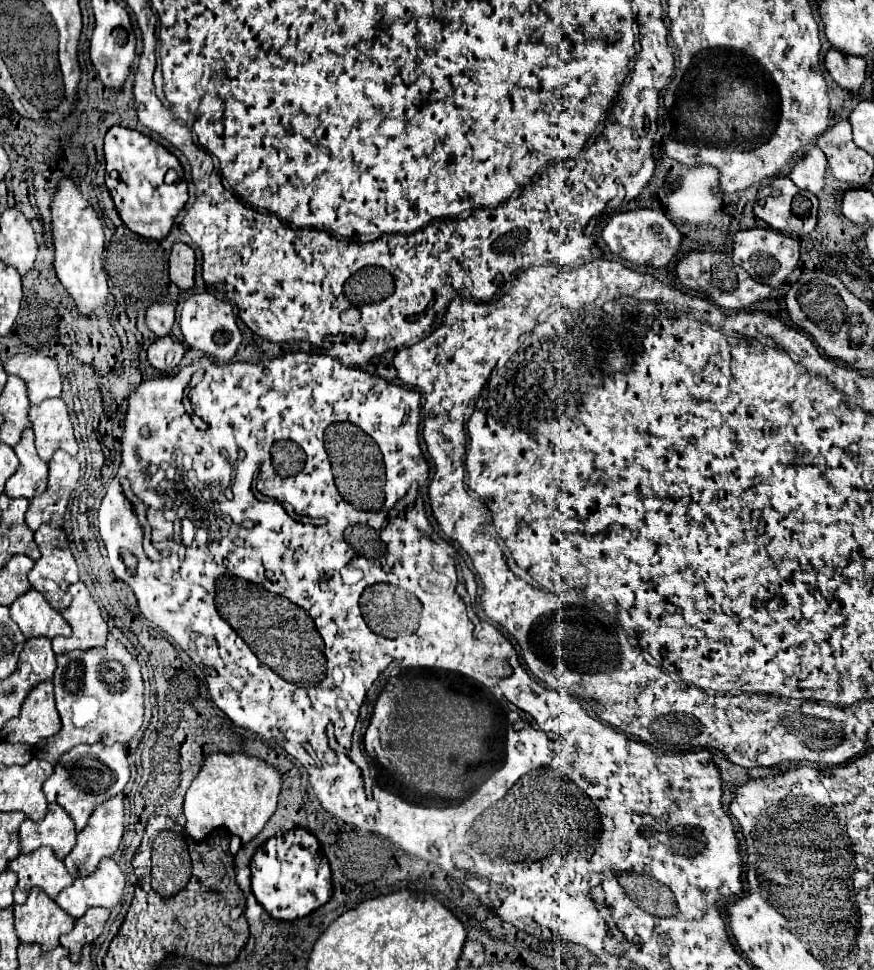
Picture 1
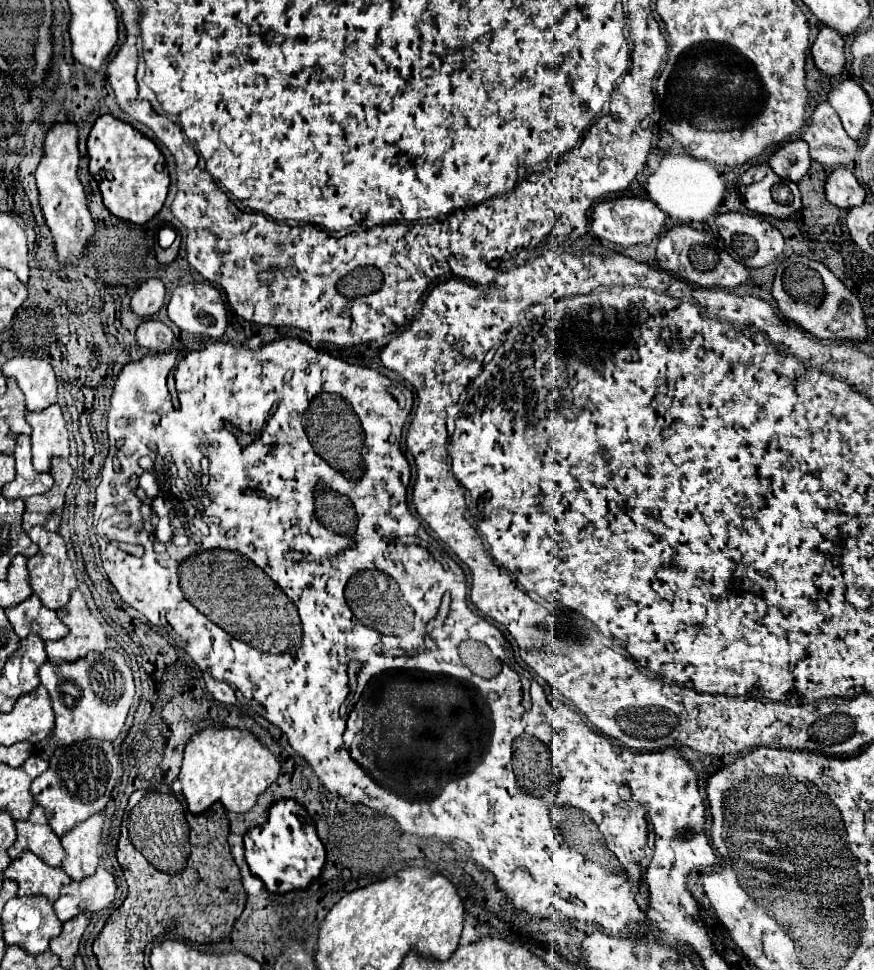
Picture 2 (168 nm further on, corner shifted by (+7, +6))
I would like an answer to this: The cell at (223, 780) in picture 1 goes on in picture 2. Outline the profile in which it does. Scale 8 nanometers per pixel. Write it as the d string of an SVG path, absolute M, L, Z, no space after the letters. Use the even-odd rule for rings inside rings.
M206 728L186 744L178 780L192 814L206 812L214 802L226 804L228 812L246 814L256 806L258 796L274 784L278 772L280 762L254 738L254 734L234 728Z

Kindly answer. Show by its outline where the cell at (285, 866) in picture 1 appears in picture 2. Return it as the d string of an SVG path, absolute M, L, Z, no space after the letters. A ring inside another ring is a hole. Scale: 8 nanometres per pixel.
M282 800L268 812L268 820L244 834L244 850L250 872L262 880L270 894L288 894L306 890L320 876L324 866L324 844L320 842L314 822L294 800Z

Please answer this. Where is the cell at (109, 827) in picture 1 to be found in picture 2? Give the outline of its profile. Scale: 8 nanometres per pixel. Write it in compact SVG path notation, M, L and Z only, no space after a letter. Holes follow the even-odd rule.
M104 812L92 814L88 820L78 822L68 834L62 836L62 846L66 858L62 860L62 870L72 880L82 880L90 876L100 862L100 840L104 826Z

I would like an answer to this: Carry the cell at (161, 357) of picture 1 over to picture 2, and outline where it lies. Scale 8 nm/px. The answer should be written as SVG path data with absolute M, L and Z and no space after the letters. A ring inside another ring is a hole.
M144 320L136 330L136 342L152 352L170 352L174 338L174 332L158 320Z

